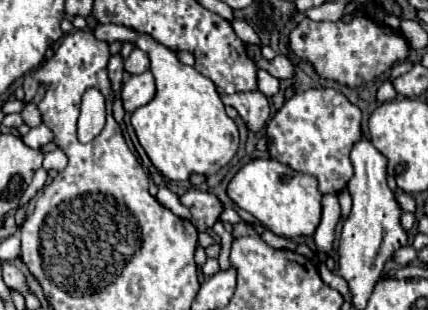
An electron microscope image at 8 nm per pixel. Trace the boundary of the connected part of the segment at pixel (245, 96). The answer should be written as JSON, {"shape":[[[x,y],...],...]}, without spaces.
{"shape":[[[259,90],[225,94],[223,102],[233,106],[239,112],[239,116],[245,120],[247,128],[253,132],[259,132],[269,118],[269,102]]]}

